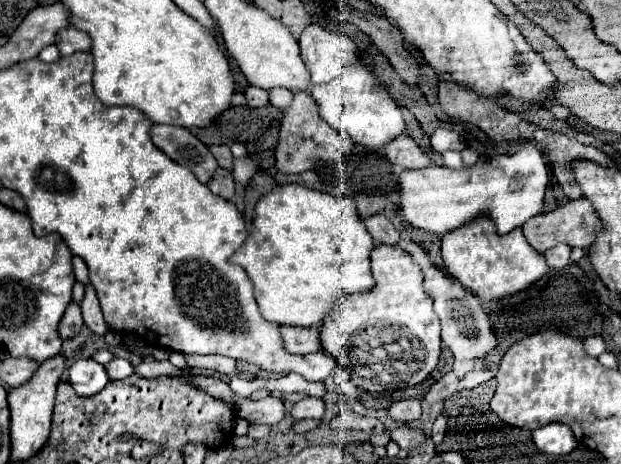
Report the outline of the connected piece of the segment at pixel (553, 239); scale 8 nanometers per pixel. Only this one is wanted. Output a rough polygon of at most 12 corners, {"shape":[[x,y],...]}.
{"shape":[[586,198],[528,220],[542,254],[566,242],[588,248],[600,220]]}

